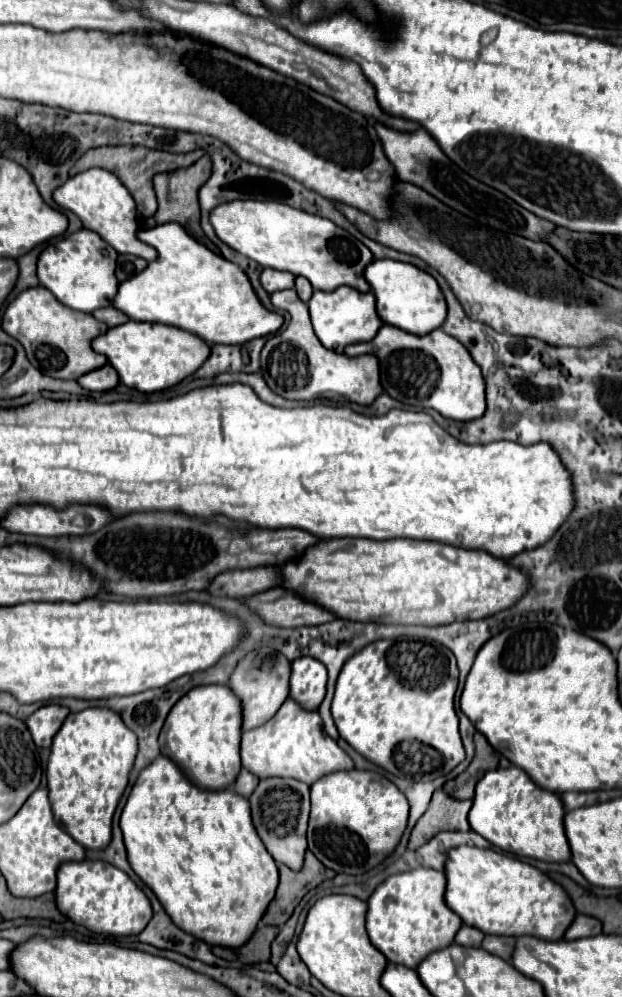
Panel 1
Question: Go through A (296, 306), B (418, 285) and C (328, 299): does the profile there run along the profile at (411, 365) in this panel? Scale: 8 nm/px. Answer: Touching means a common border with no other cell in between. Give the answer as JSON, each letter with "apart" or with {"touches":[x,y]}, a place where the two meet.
{"A":{"touches":[379,366]},"B":{"touches":[409,331]},"C":{"touches":[364,341]}}

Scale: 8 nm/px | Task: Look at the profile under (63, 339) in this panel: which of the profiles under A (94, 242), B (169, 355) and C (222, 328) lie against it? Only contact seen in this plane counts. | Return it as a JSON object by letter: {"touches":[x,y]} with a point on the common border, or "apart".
{"A":{"touches":[62,302]},"B":{"touches":[97,351]},"C":{"touches":[99,321]}}

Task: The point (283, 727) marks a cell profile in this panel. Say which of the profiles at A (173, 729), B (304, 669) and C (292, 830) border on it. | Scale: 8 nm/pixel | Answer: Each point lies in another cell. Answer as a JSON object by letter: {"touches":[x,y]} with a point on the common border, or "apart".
{"A":{"touches":[239,750]},"B":{"touches":[300,706]},"C":{"touches":[287,777]}}

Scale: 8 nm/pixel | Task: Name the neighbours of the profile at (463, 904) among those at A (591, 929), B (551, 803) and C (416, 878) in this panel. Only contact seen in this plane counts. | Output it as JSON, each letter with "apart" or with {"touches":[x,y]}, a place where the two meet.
{"A":{"touches":[569,925]},"B":{"touches":[506,852]},"C":{"touches":[446,902]}}

